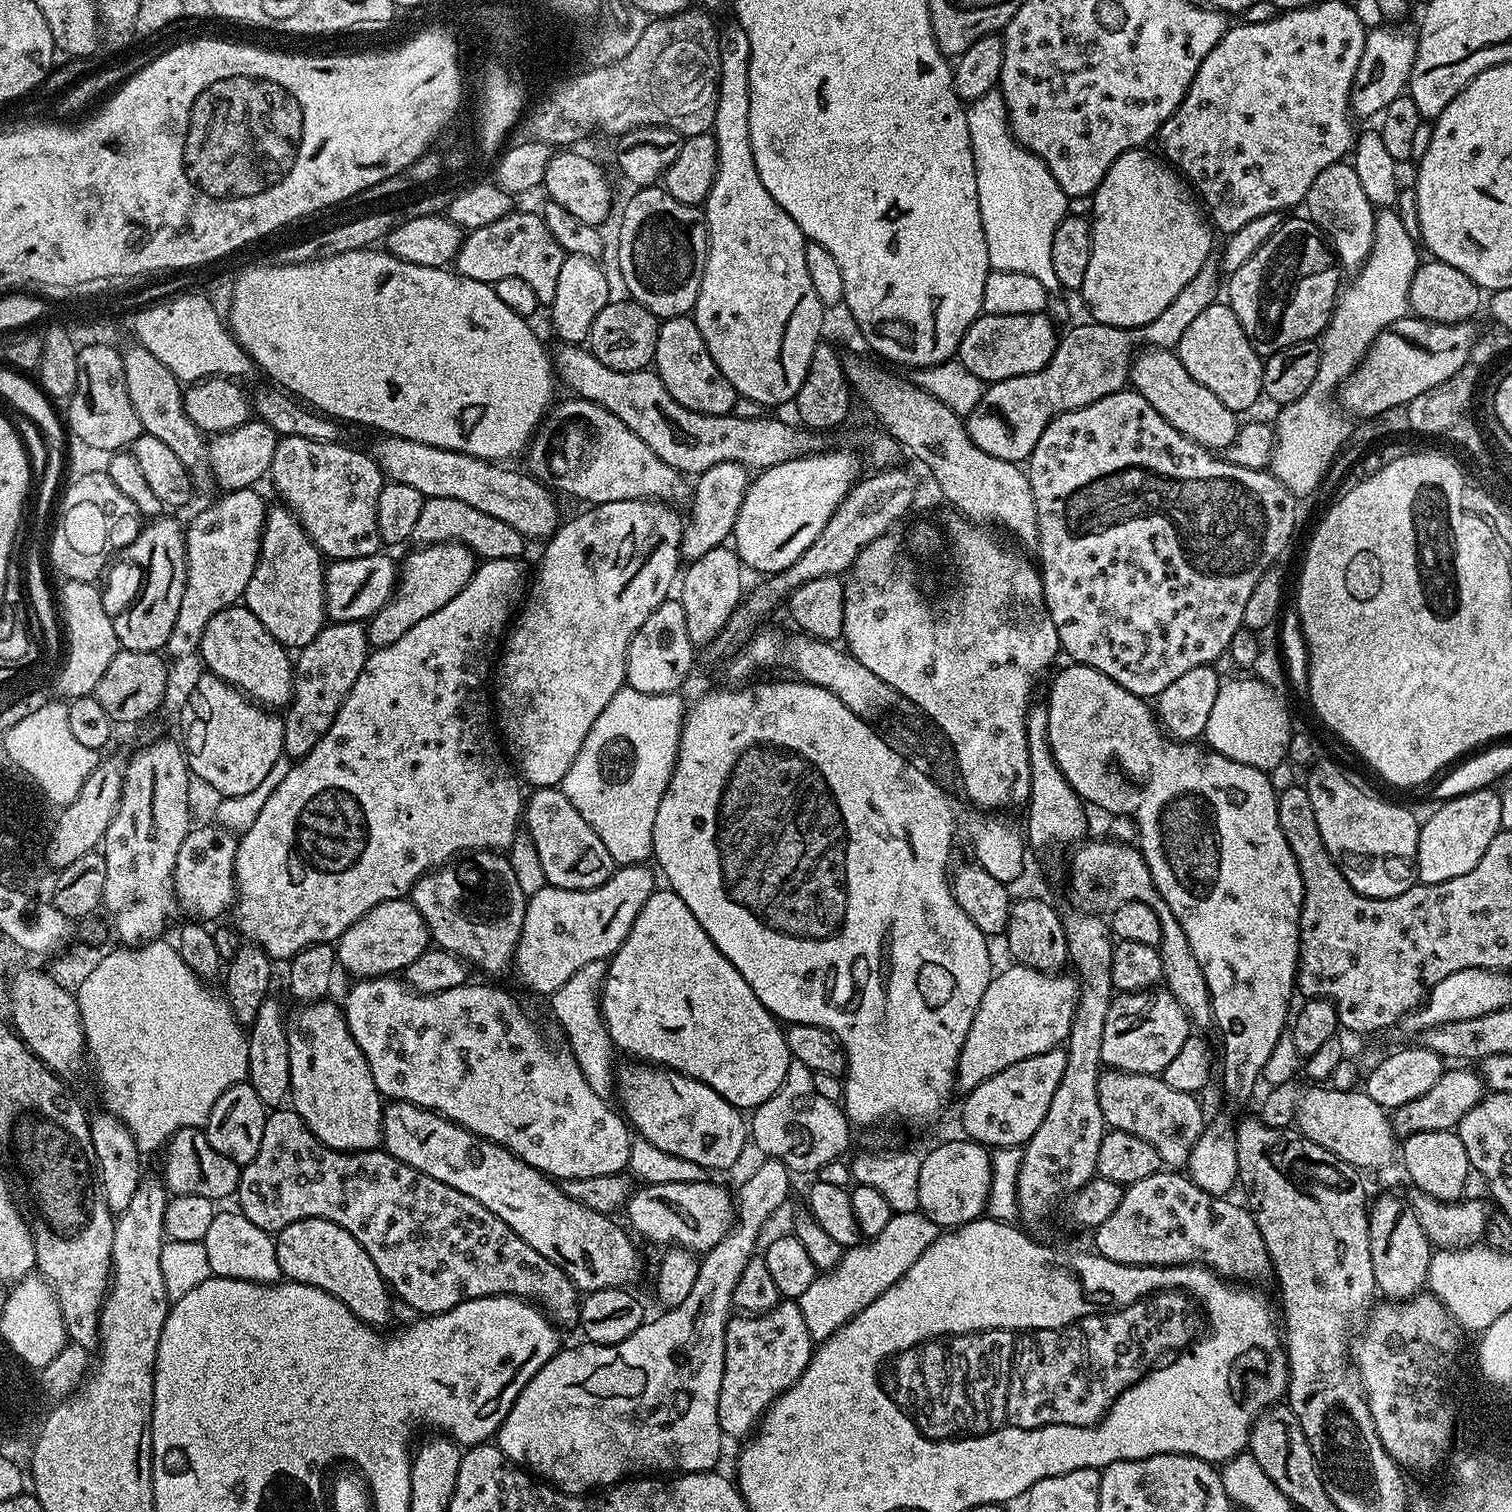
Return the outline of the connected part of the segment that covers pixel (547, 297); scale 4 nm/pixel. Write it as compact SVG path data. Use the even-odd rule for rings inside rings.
M513 210L498 218L498 222L490 222L490 226L471 229L460 243L454 268L461 276L493 286L502 278L523 278L530 282L541 305L551 306L565 255L562 246L554 242L554 234L550 234L543 215Z

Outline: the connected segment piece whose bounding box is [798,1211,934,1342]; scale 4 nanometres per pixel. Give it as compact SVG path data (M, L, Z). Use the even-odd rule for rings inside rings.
M919 1211L895 1213L886 1230L867 1242L851 1245L840 1259L837 1268L820 1272L810 1287L798 1297L802 1318L806 1318L806 1330L810 1330L813 1341L830 1339L844 1324L850 1323L860 1312L870 1306L890 1286L894 1286L918 1262L918 1258L930 1243L928 1231L934 1225Z

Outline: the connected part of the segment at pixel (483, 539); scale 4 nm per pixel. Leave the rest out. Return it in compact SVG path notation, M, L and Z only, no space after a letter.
M454 498L425 499L422 514L418 514L418 522L412 531L412 540L420 546L453 542L465 544L484 560L523 557L526 545L525 537L520 536L514 526L506 526L506 522L490 518L490 514L482 514L482 510L474 510L474 506L466 506L466 502L458 502Z

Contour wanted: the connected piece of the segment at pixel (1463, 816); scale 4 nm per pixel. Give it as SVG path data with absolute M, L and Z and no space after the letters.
M1491 787L1447 800L1437 808L1437 812L1420 825L1416 875L1421 884L1437 884L1470 874L1470 870L1482 862L1482 854L1486 854L1490 842L1494 842L1494 838L1502 831L1500 792Z

